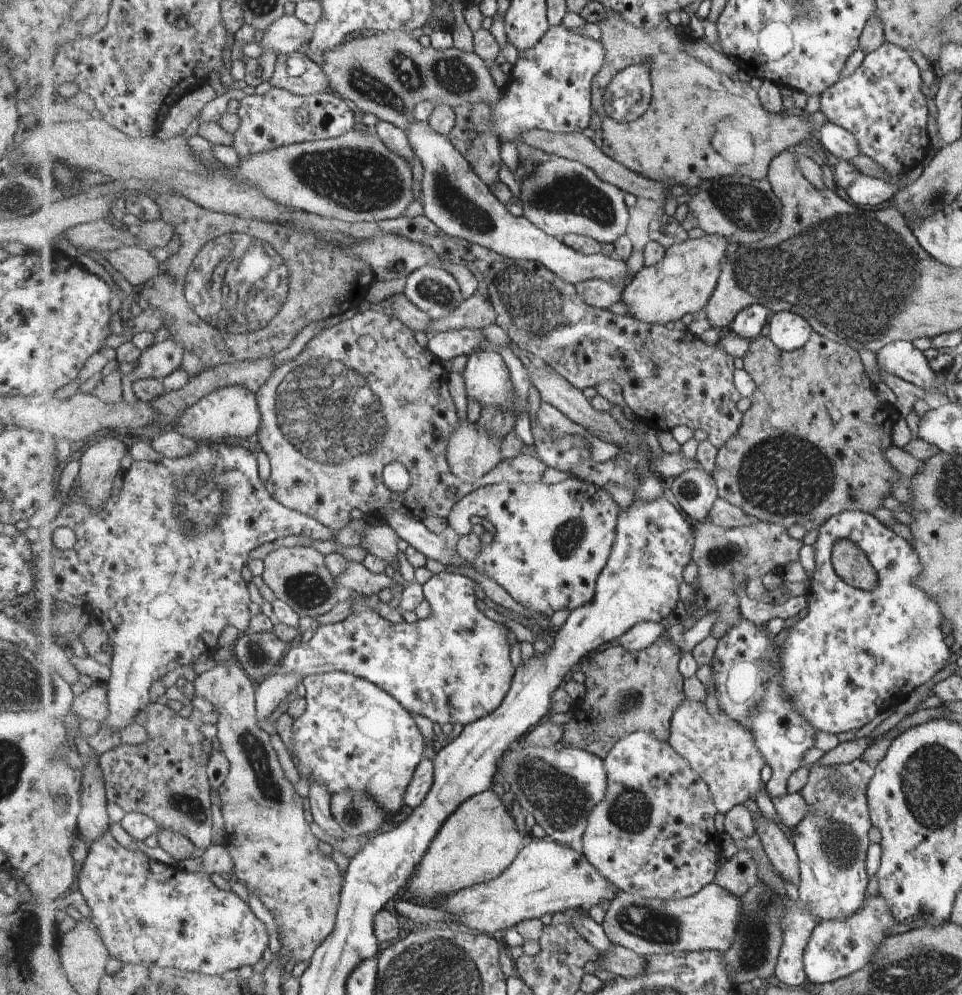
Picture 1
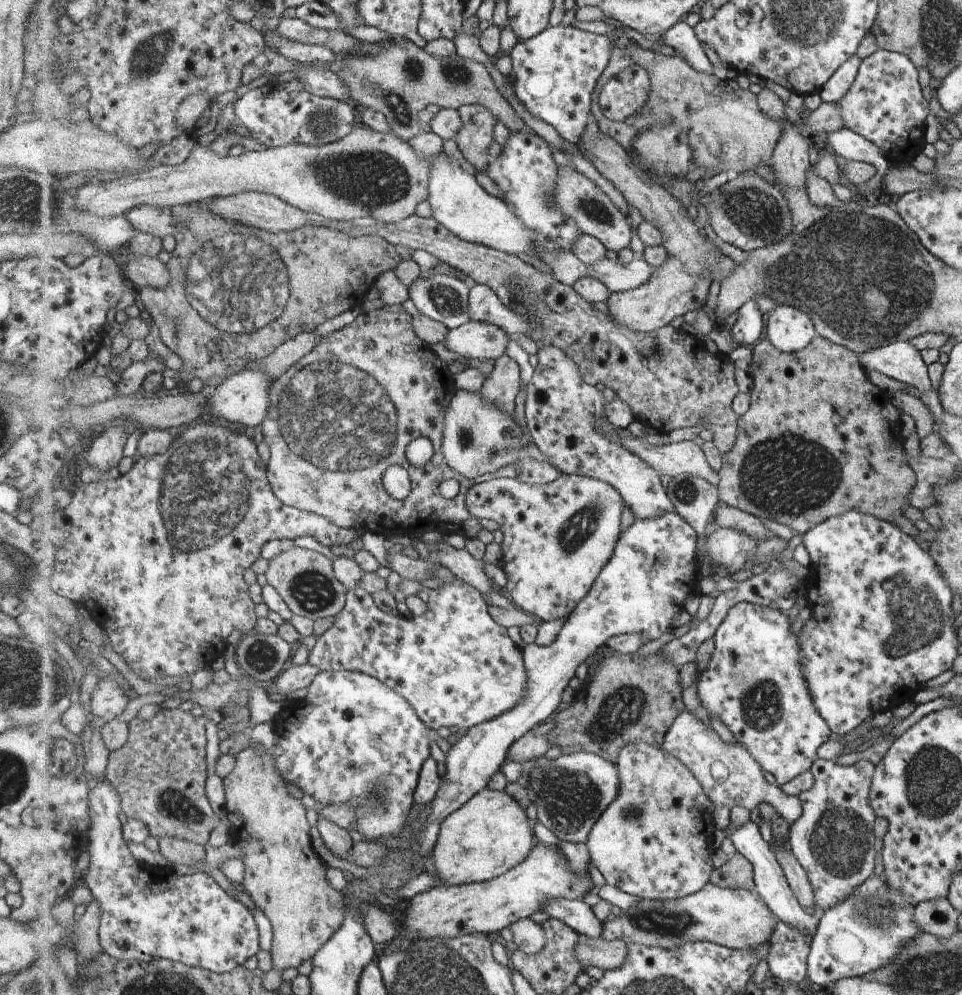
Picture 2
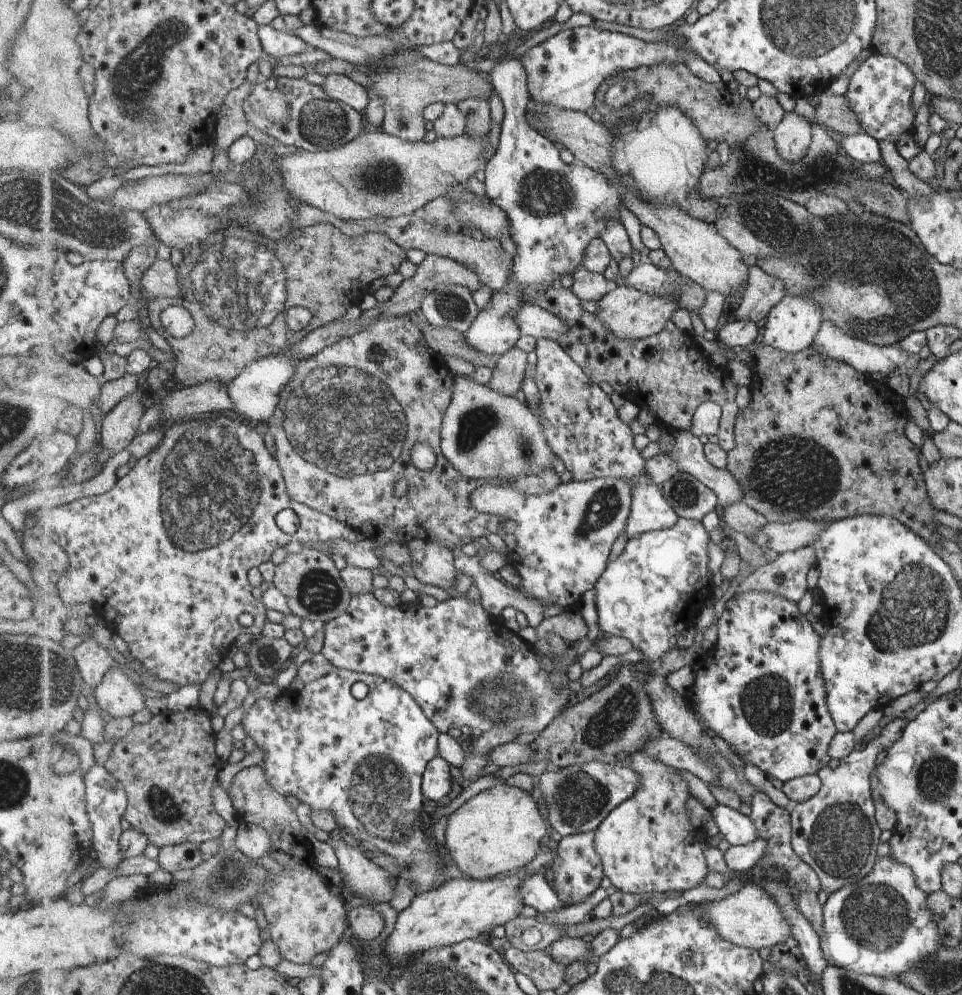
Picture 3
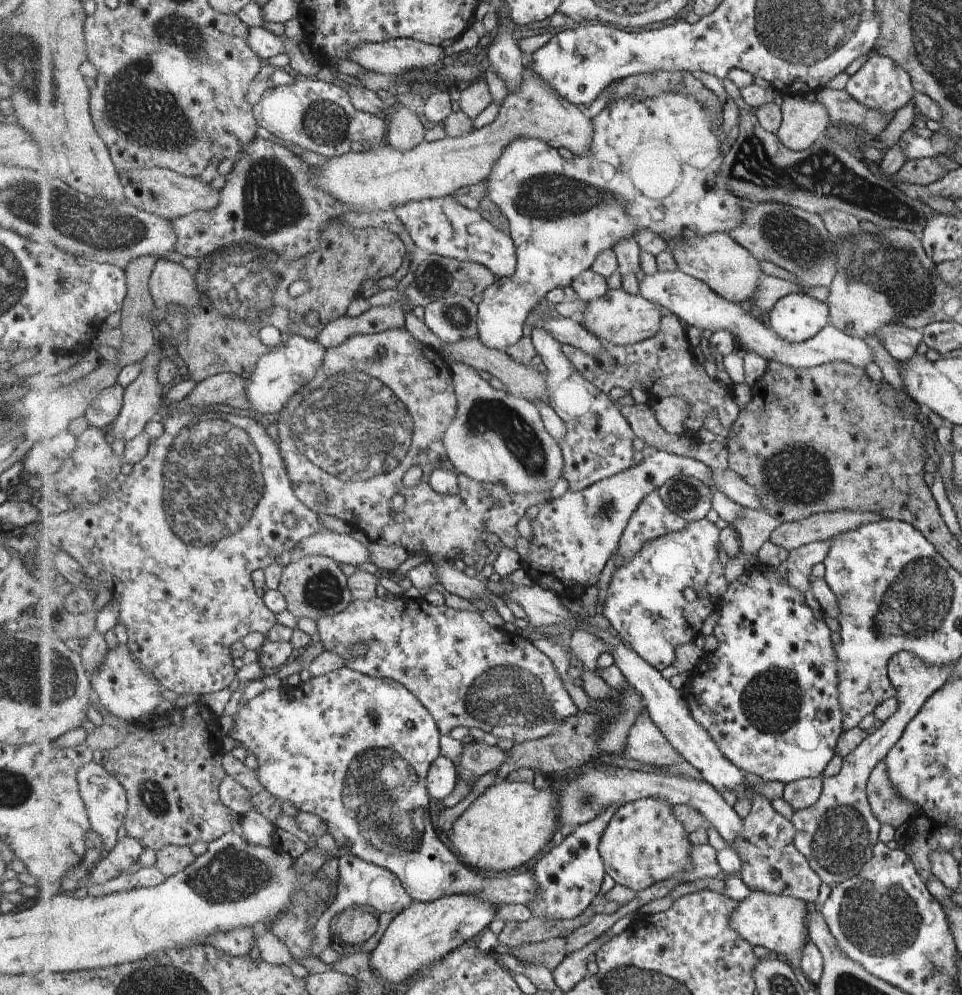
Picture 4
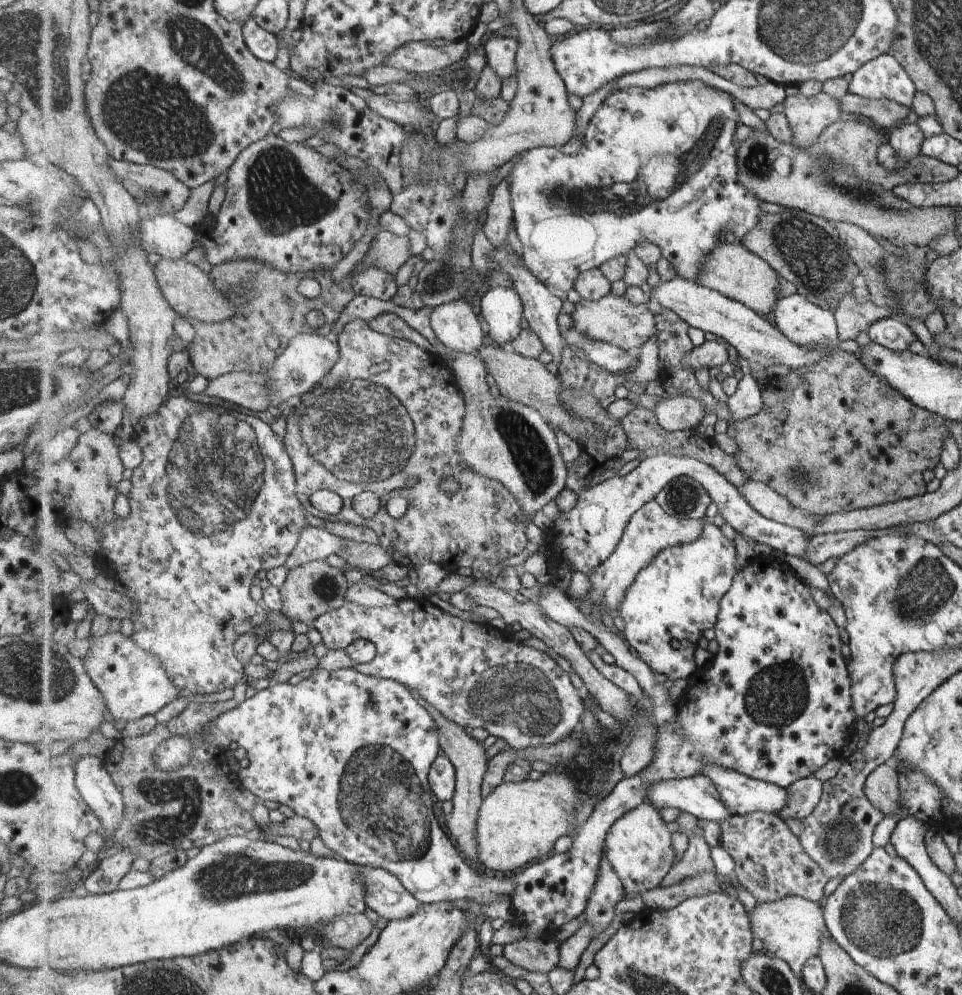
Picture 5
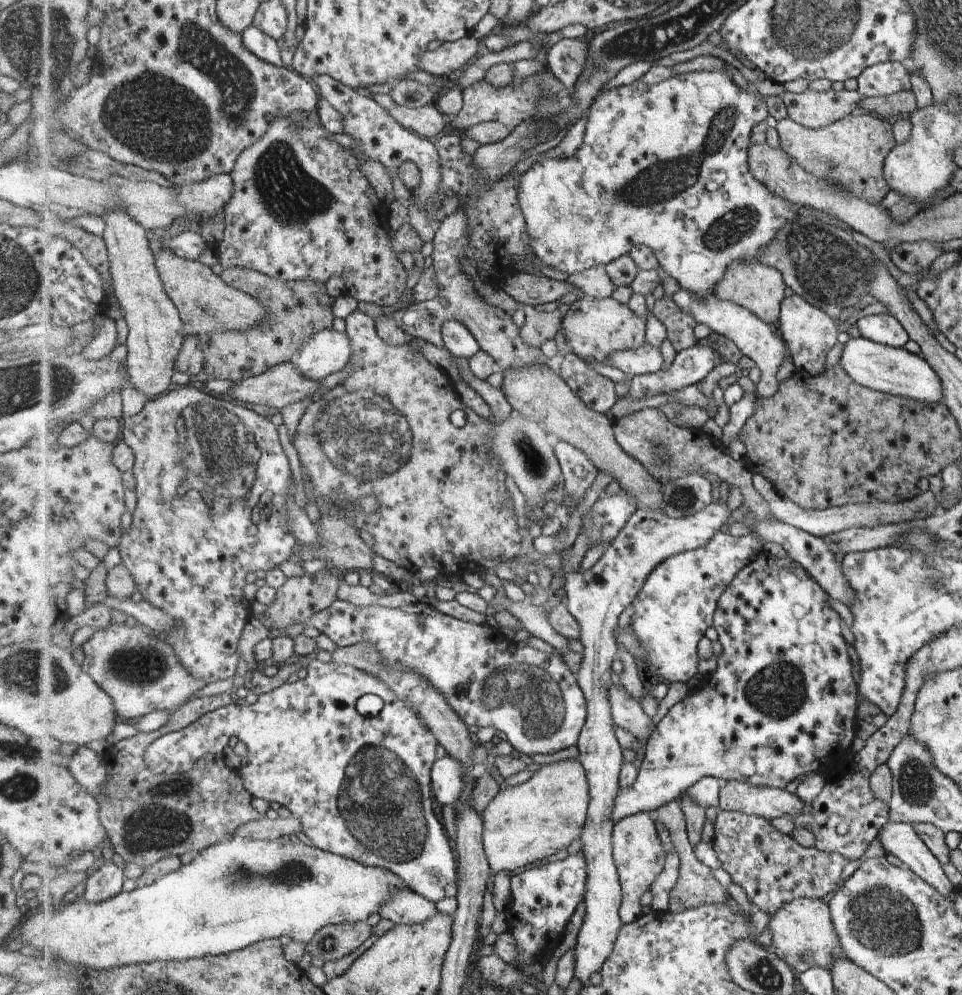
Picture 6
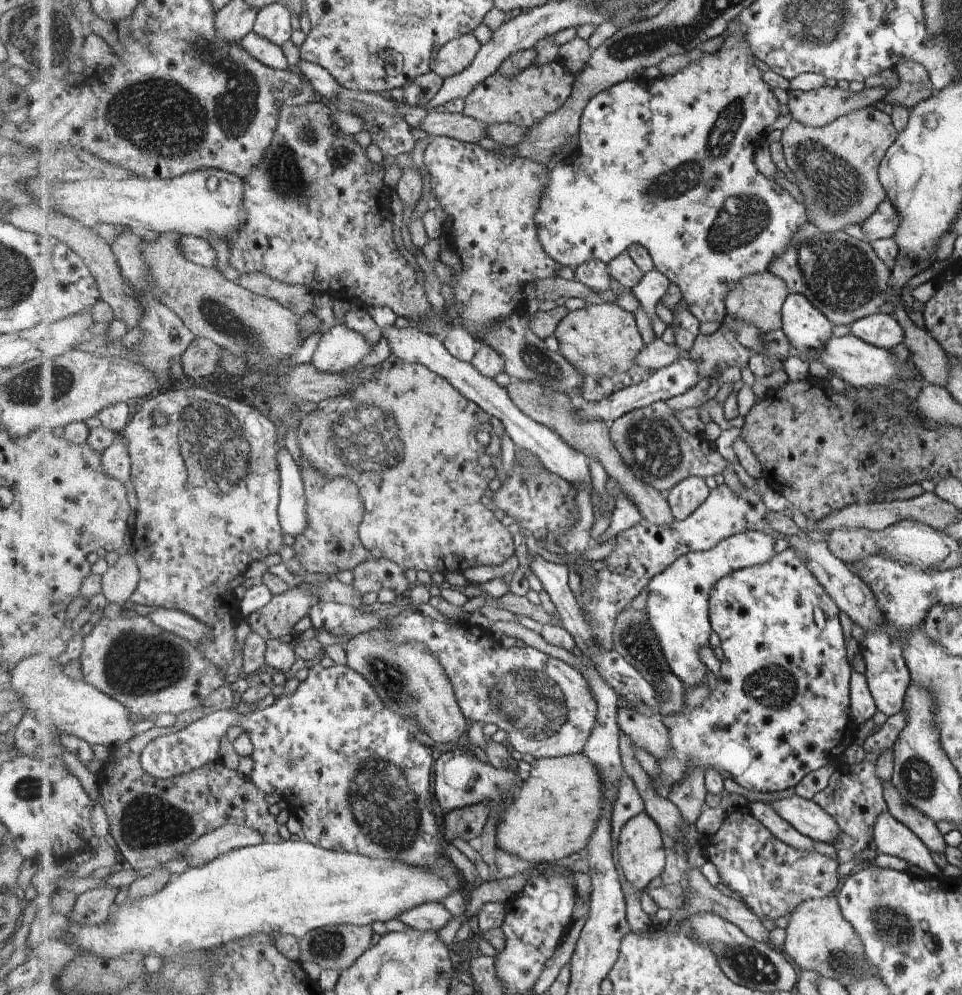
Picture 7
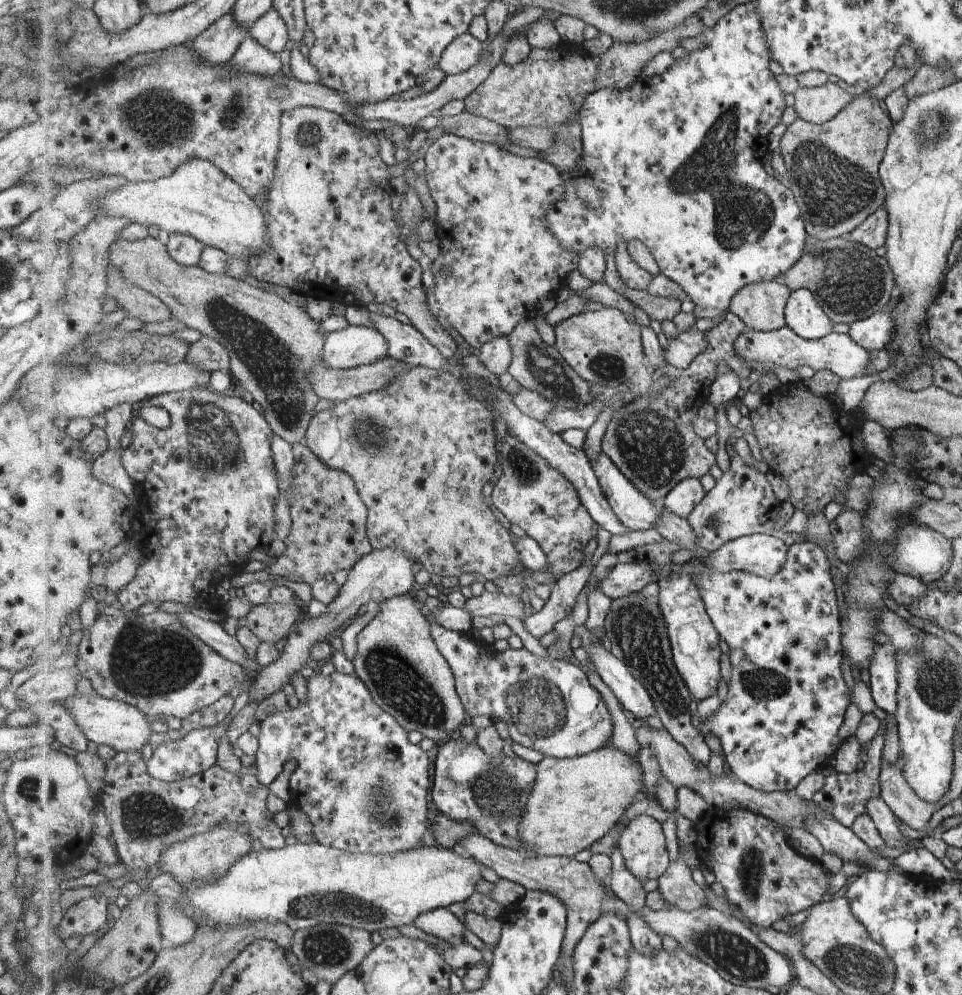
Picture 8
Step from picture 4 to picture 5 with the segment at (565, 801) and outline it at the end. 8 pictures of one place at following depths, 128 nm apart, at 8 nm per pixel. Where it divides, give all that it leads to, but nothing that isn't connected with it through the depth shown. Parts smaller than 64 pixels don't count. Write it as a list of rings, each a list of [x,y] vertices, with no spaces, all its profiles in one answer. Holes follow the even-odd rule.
[[[703,774],[655,783],[650,786],[648,795],[657,809],[675,807],[697,819],[715,821],[719,826],[731,815],[721,798],[720,789]]]

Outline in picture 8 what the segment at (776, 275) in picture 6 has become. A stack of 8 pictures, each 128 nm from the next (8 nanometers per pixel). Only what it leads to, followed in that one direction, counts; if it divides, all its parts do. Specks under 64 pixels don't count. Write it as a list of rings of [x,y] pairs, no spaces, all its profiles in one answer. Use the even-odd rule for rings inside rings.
[[[782,279],[747,285],[732,298],[730,310],[749,329],[774,331],[786,326],[786,308],[792,291]]]

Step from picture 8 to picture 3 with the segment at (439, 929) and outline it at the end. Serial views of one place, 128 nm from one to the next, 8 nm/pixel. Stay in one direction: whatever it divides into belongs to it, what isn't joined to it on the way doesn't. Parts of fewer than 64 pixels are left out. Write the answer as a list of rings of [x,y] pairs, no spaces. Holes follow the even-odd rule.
[[[339,831],[330,834],[328,843],[339,860],[345,898],[367,896],[371,900],[387,903],[393,900],[398,878],[393,878],[385,868],[366,857],[359,846],[347,846]]]

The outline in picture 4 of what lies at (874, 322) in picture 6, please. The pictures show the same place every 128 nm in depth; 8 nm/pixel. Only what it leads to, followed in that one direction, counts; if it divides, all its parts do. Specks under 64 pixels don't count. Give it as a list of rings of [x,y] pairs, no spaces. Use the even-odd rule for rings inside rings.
[[[884,324],[884,327],[878,332],[880,342],[885,350],[896,361],[906,361],[916,352],[917,345],[922,341],[921,330],[911,329],[902,324]]]

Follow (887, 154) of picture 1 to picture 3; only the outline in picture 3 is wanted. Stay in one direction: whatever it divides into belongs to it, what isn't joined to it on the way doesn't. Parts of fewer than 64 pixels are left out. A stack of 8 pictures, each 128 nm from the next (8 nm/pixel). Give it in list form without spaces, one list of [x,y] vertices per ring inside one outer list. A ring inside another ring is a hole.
[[[875,51],[851,77],[845,95],[858,114],[864,132],[878,141],[885,139],[895,143],[903,134],[912,131],[911,96],[916,83],[916,77],[908,65],[894,56]]]

